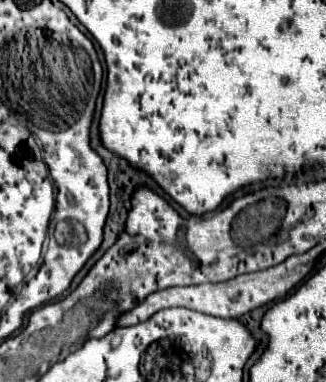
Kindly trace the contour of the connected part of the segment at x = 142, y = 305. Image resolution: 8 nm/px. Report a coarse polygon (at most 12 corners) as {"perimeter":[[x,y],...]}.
{"perimeter":[[291,258],[219,284],[165,288],[117,318],[183,306],[239,318],[283,298],[307,272]]}

